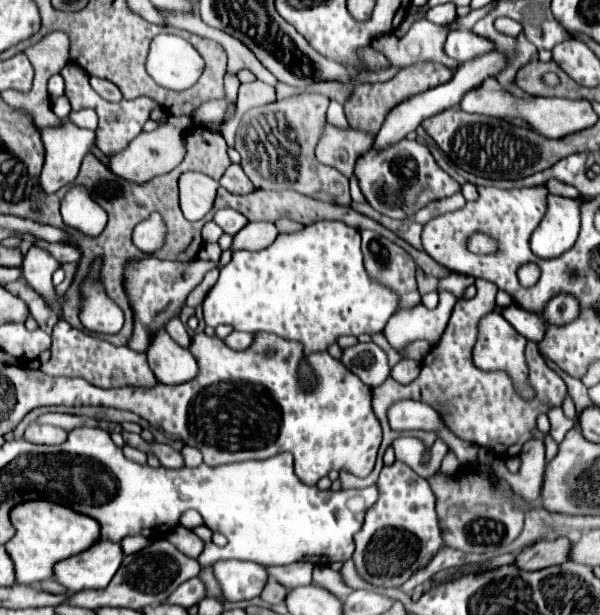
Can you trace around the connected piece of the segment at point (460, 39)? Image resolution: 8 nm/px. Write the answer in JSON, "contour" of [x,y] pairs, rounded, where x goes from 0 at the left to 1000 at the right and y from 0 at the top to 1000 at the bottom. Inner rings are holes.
{"contour":[[[760,49],[760,52],[747,55],[740,81],[753,94],[777,101],[780,94],[793,94],[793,91],[803,91],[810,85],[820,85],[823,68],[807,62],[807,59],[790,55],[787,49]]]}

